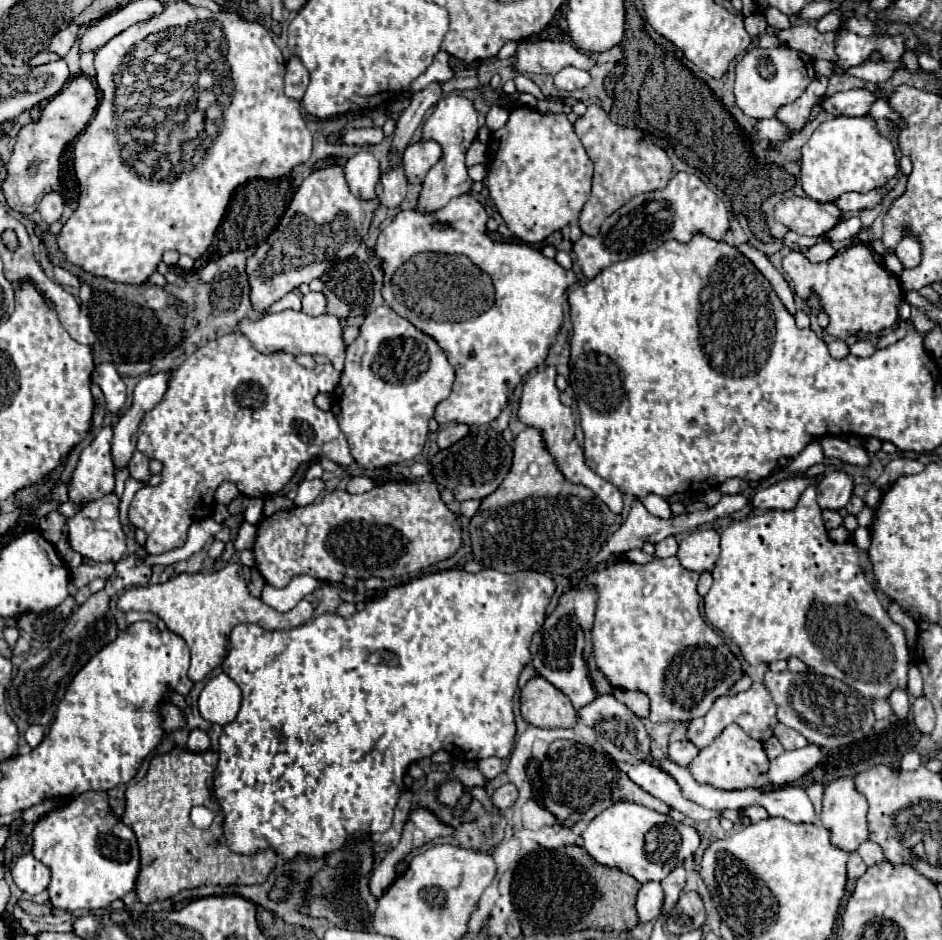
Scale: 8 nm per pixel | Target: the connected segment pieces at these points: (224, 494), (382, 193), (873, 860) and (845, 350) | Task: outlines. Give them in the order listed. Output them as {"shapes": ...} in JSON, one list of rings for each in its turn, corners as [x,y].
{"shapes":[[[[221,482],[219,484],[219,488],[215,490],[215,500],[219,502],[219,504],[229,504],[233,498],[237,498],[239,496],[239,490],[237,490],[237,486],[233,484],[233,482]]],[[[397,166],[387,174],[381,174],[381,180],[375,188],[377,198],[381,200],[381,206],[385,208],[399,208],[407,194],[407,178],[403,174],[403,168]]],[[[871,840],[861,842],[861,844],[859,844],[859,848],[857,848],[857,854],[865,860],[865,864],[867,864],[867,866],[873,866],[873,864],[879,864],[879,862],[883,862],[883,860],[885,860],[885,856],[883,856],[881,848],[879,848],[875,842],[871,842]]],[[[831,340],[829,342],[829,352],[833,358],[843,358],[849,354],[849,346],[845,340]]]]}

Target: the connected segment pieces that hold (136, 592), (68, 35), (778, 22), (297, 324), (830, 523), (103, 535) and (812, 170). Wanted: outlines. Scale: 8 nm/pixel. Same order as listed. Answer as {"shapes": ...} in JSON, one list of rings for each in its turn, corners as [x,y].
{"shapes":[[[[231,562],[213,574],[179,574],[165,584],[131,588],[117,600],[117,608],[125,612],[141,610],[157,614],[173,634],[179,634],[187,642],[191,650],[189,680],[199,682],[223,662],[227,652],[227,636],[237,624],[257,624],[265,630],[289,630],[305,624],[313,616],[313,606],[307,600],[301,600],[289,612],[277,612],[275,608],[267,606],[261,598],[249,594],[247,582],[239,578],[239,570],[241,566]]],[[[69,24],[67,28],[63,28],[61,32],[57,32],[53,38],[51,38],[51,44],[49,44],[49,52],[55,52],[57,56],[65,56],[69,52],[69,48],[75,44],[77,40],[77,34],[79,34],[79,26],[75,24]]],[[[767,8],[767,12],[765,12],[765,20],[767,20],[767,24],[769,24],[771,28],[775,28],[775,30],[791,28],[789,18],[787,18],[783,12],[779,12],[779,10],[771,10],[771,8]]],[[[285,310],[279,314],[263,314],[259,320],[243,320],[241,322],[241,332],[251,340],[251,344],[263,352],[263,354],[273,354],[273,352],[289,352],[293,356],[299,354],[321,354],[327,356],[335,370],[343,370],[345,364],[345,340],[343,340],[343,326],[337,316],[331,314],[321,314],[317,318],[307,316],[303,312],[295,310]]],[[[823,510],[823,520],[825,520],[825,528],[831,530],[831,528],[839,528],[843,524],[843,518],[837,510]]],[[[107,494],[99,500],[85,504],[77,514],[67,520],[67,542],[73,552],[93,562],[119,562],[125,552],[125,534],[119,524],[119,498]]],[[[835,116],[825,120],[803,146],[799,180],[805,194],[815,202],[835,202],[845,192],[867,194],[885,186],[899,170],[893,142],[879,134],[873,118]]]]}

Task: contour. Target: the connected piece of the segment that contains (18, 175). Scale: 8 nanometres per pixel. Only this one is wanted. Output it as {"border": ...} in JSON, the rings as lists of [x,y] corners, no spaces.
{"border":[[[83,74],[71,78],[67,86],[53,96],[47,106],[41,110],[39,120],[25,124],[13,146],[11,158],[7,162],[7,178],[1,186],[7,204],[11,210],[17,210],[25,216],[37,212],[37,206],[43,194],[61,190],[61,156],[65,148],[75,140],[81,130],[89,124],[99,104],[99,90],[95,82]]]}

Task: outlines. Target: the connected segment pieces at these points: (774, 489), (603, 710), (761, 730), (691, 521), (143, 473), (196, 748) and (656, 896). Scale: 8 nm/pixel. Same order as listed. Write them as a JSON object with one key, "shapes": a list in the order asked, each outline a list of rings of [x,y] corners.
{"shapes":[[[[791,476],[769,488],[761,488],[753,496],[753,506],[757,510],[793,510],[803,490],[813,484],[817,484],[815,476]]],[[[601,694],[597,696],[591,704],[585,704],[579,712],[579,720],[593,728],[597,732],[597,742],[603,746],[603,750],[613,758],[613,760],[623,760],[623,762],[643,762],[649,754],[649,736],[643,726],[643,722],[619,700],[615,700],[613,694]]],[[[755,682],[747,692],[741,692],[737,696],[721,696],[713,702],[711,710],[701,716],[701,718],[693,718],[687,722],[687,740],[693,742],[699,750],[701,748],[707,748],[729,724],[739,724],[751,738],[759,740],[759,742],[765,742],[767,738],[773,736],[773,726],[777,724],[777,706],[771,698],[771,694],[767,692],[765,684],[761,682]]],[[[727,494],[727,496],[723,496],[723,498],[719,500],[719,504],[713,506],[713,508],[707,508],[707,510],[701,510],[701,512],[693,512],[693,514],[671,516],[669,520],[661,520],[661,518],[655,518],[653,514],[649,514],[641,502],[633,502],[627,520],[625,520],[625,522],[621,524],[621,528],[607,540],[607,544],[601,548],[601,552],[587,564],[587,568],[595,568],[595,566],[603,564],[603,562],[607,562],[609,558],[613,558],[613,556],[619,554],[619,552],[629,552],[629,550],[633,550],[633,548],[643,548],[645,542],[657,544],[657,542],[665,540],[667,536],[675,536],[675,534],[679,534],[679,532],[693,532],[693,530],[697,530],[697,528],[699,528],[701,524],[705,524],[705,522],[711,522],[711,520],[715,520],[715,518],[723,518],[723,516],[735,512],[735,510],[741,510],[745,504],[747,504],[747,498],[745,498],[745,496],[741,496],[741,494],[729,496],[729,494]]],[[[135,452],[131,462],[129,462],[129,472],[131,472],[131,478],[135,478],[137,482],[143,482],[147,484],[149,478],[151,478],[151,472],[149,472],[149,458]]],[[[201,728],[191,730],[191,734],[189,734],[189,742],[187,742],[187,748],[189,748],[191,752],[205,752],[205,750],[209,748],[209,736],[207,736],[207,732],[201,730]]],[[[659,882],[643,884],[639,890],[639,896],[637,896],[637,904],[635,904],[641,924],[649,922],[649,920],[651,922],[657,920],[663,912],[663,902],[665,902],[665,894],[663,894],[663,888]]]]}

